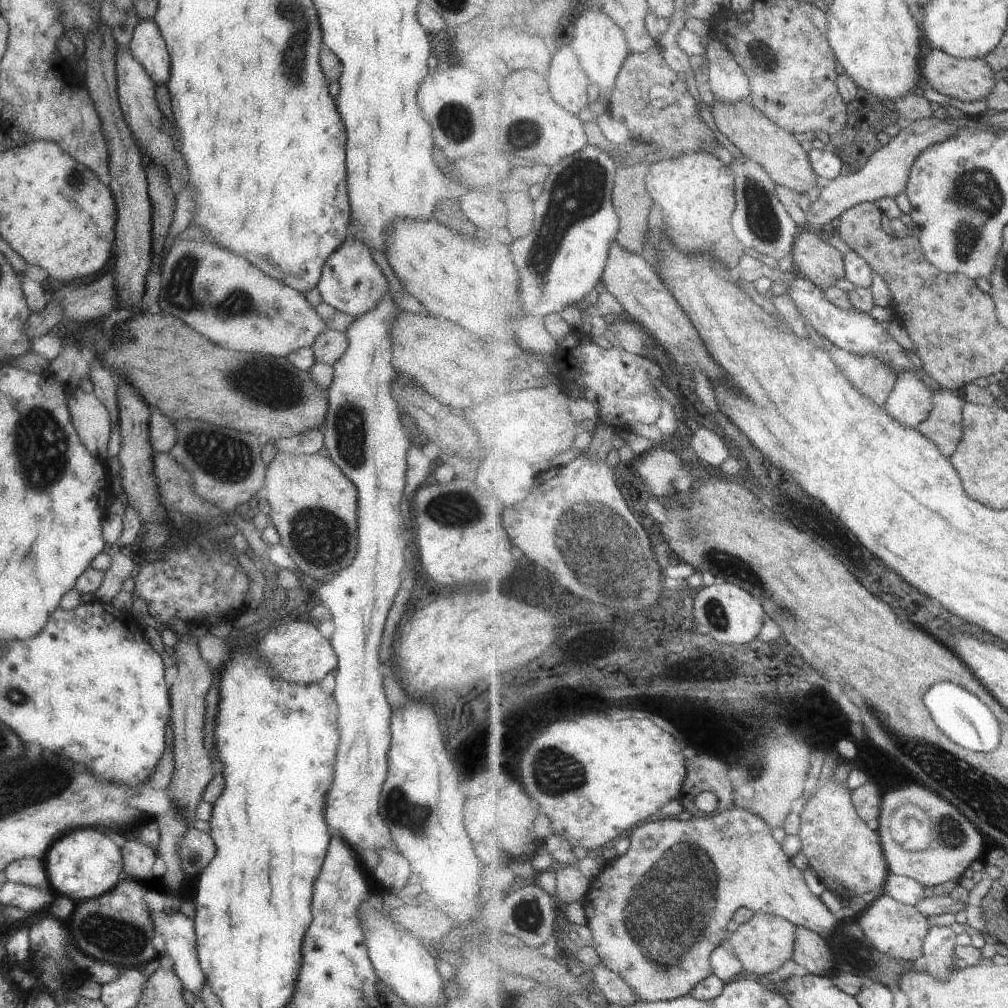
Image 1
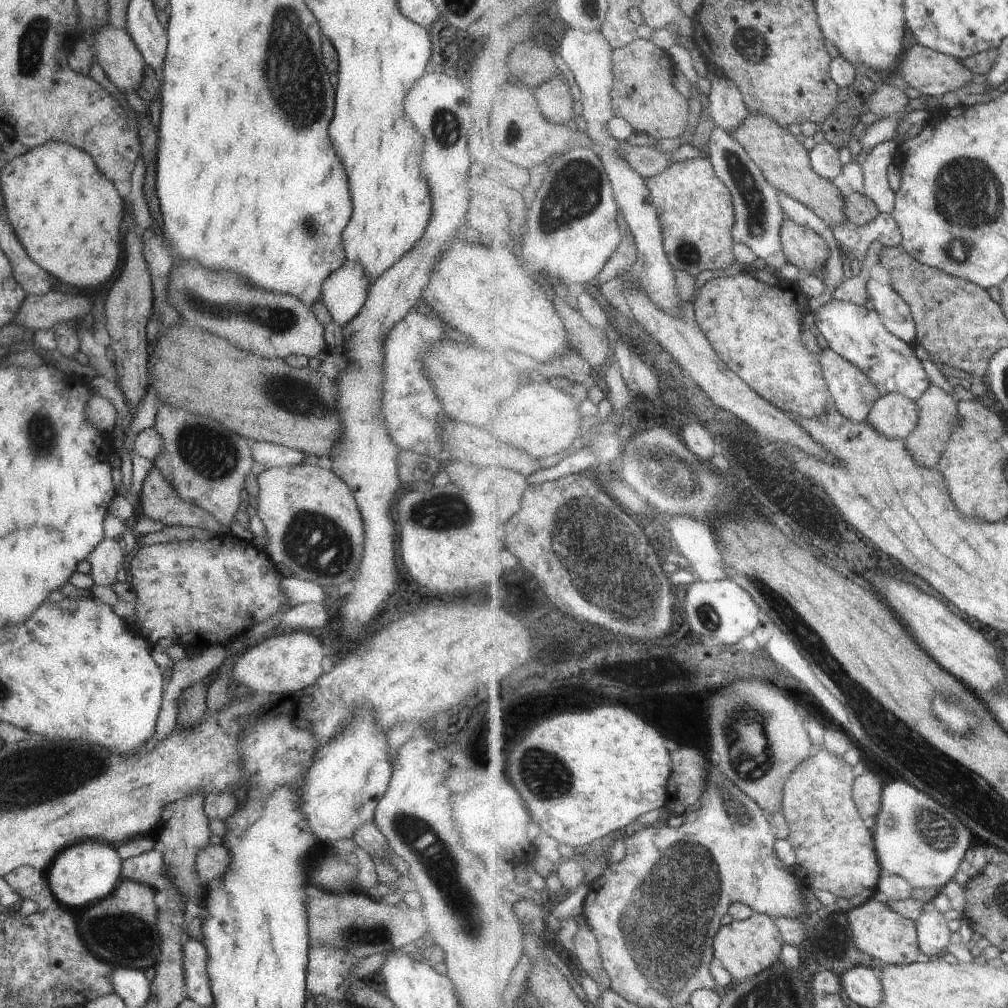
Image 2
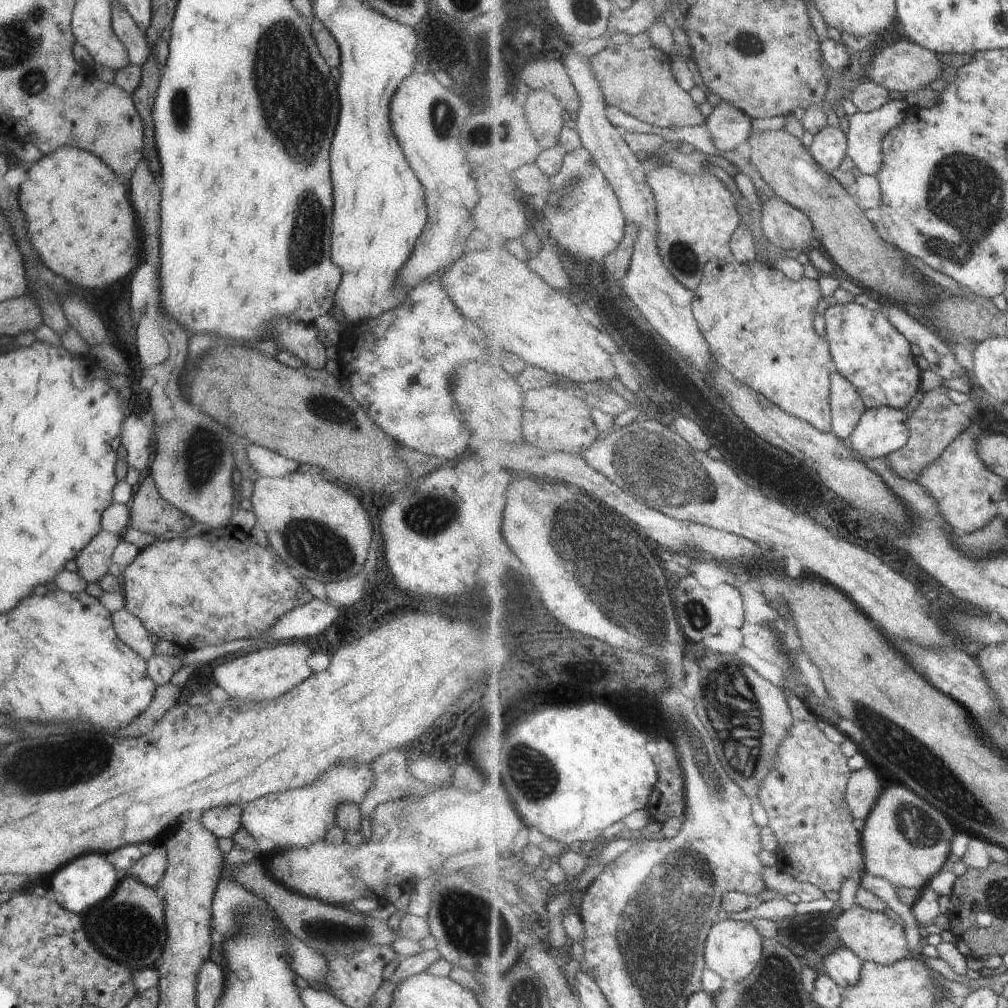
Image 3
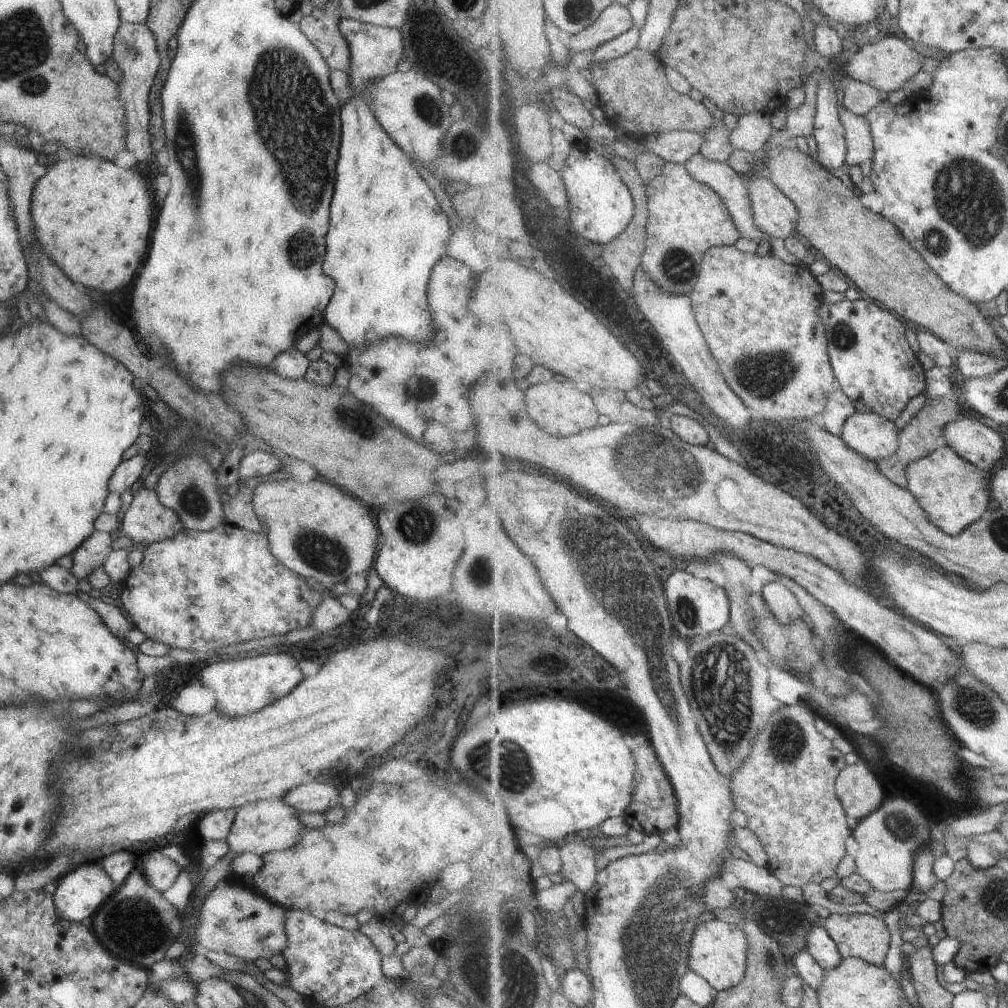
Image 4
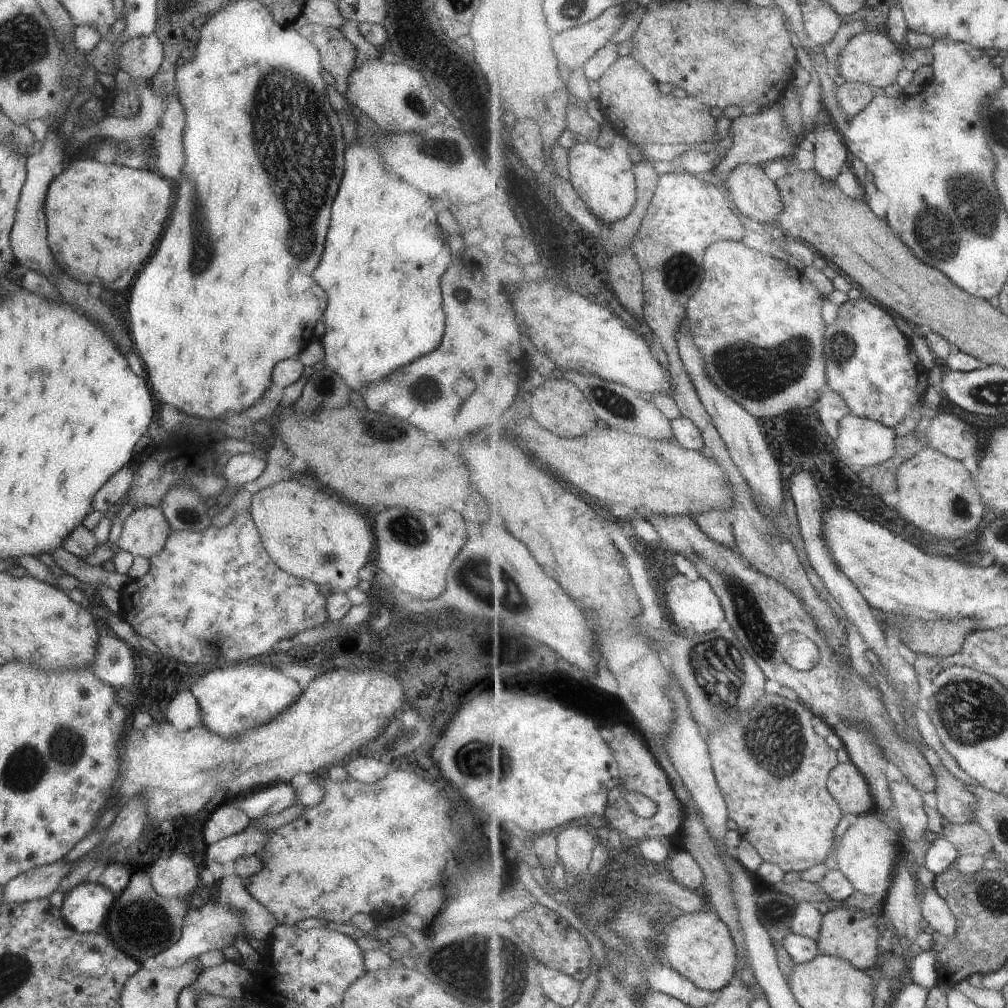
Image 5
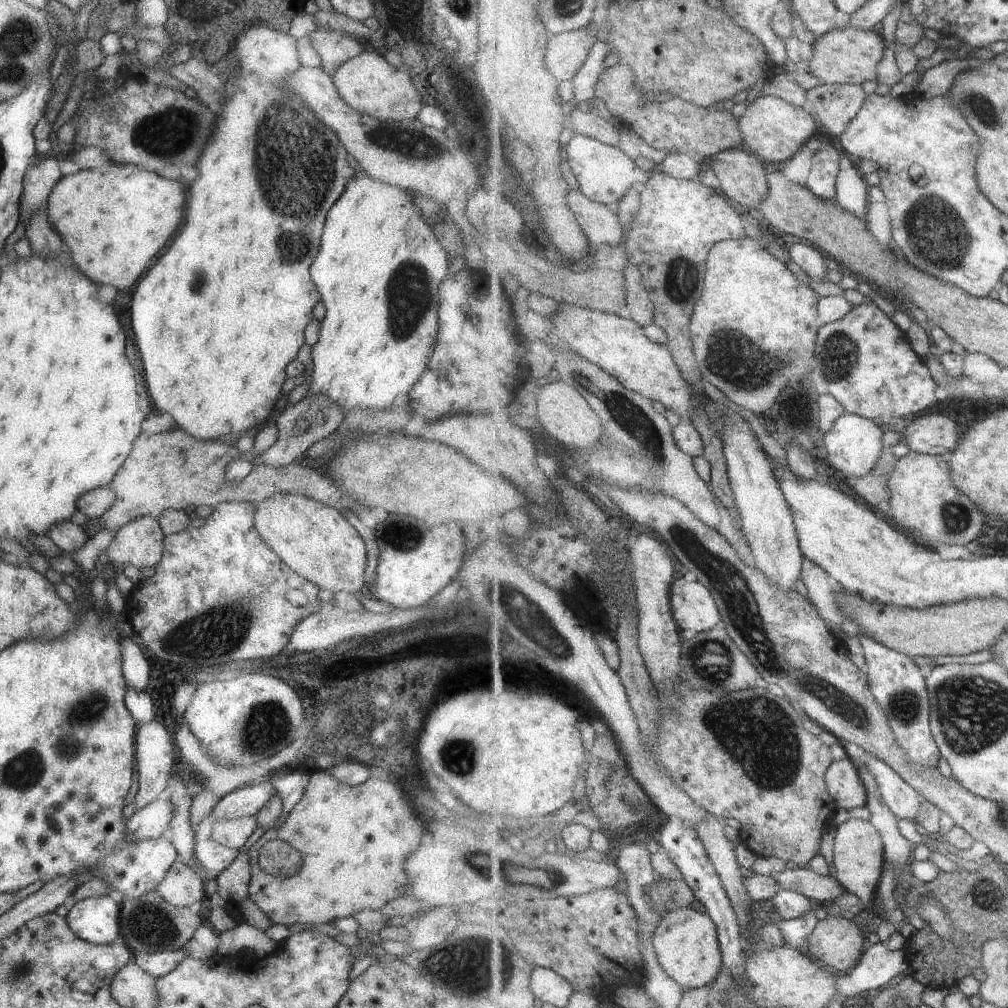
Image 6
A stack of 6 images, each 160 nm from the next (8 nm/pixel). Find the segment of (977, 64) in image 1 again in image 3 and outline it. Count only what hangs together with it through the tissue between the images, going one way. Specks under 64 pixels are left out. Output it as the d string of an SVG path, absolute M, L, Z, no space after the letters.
M909 40L887 46L877 56L869 58L869 62L865 62L865 66L869 81L885 86L895 96L901 93L919 92L919 90L928 88L935 80L940 79L943 68L946 67L937 58L935 52L925 49L915 42L909 42Z

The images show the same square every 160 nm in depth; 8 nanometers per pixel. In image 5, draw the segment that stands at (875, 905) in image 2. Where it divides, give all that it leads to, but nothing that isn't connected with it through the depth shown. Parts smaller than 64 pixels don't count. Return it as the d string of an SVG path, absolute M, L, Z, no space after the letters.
M837 905L824 914L817 944L823 954L843 957L857 968L869 970L869 968L878 965L882 959L883 953L880 944L877 944L882 928L881 922L873 919L868 913L844 905Z

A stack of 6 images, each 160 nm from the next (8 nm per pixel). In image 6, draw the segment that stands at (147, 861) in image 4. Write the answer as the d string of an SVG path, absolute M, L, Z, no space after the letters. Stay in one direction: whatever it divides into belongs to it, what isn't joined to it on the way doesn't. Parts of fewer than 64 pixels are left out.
M175 860L154 890L167 904L184 907L200 901L205 888L199 875L190 866Z

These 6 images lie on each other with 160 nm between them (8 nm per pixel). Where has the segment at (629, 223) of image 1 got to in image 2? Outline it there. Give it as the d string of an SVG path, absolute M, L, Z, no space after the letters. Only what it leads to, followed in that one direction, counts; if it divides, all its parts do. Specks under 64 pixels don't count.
M619 208L618 224L621 228L623 239L618 252L611 256L608 264L604 267L604 271L599 277L601 283L609 282L609 280L613 280L617 276L621 277L637 262L638 243L635 242L635 236L633 236L633 232L631 232L631 228L629 228L621 208Z

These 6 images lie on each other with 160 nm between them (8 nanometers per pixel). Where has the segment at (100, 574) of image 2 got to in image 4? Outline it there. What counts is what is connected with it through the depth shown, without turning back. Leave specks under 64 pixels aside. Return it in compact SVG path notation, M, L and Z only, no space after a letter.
M94 531L70 554L71 574L75 578L86 579L94 568L101 567L112 550L109 533Z

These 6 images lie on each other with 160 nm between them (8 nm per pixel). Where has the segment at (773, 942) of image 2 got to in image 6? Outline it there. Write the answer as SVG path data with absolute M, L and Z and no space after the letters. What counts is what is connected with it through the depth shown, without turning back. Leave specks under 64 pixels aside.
M699 905L677 907L665 914L652 943L665 972L687 991L715 983L722 972L724 956L717 926Z

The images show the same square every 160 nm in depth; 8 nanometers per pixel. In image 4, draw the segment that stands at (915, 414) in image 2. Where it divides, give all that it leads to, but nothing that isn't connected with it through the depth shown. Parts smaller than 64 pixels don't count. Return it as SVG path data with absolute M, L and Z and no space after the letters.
M857 411L847 419L841 438L851 448L877 462L895 456L900 445L900 432L889 417Z

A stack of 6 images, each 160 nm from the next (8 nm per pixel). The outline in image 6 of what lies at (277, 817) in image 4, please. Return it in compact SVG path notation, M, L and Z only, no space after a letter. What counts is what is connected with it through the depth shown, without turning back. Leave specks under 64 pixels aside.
M211 839L196 841L192 849L198 864L201 864L207 872L211 872L213 875L227 868L239 851Z

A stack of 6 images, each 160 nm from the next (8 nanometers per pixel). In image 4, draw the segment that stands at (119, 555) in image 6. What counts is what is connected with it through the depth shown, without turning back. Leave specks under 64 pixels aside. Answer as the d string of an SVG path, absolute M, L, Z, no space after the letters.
M145 487L133 492L120 523L123 534L139 547L168 539L183 529L175 512L159 502L155 489Z

